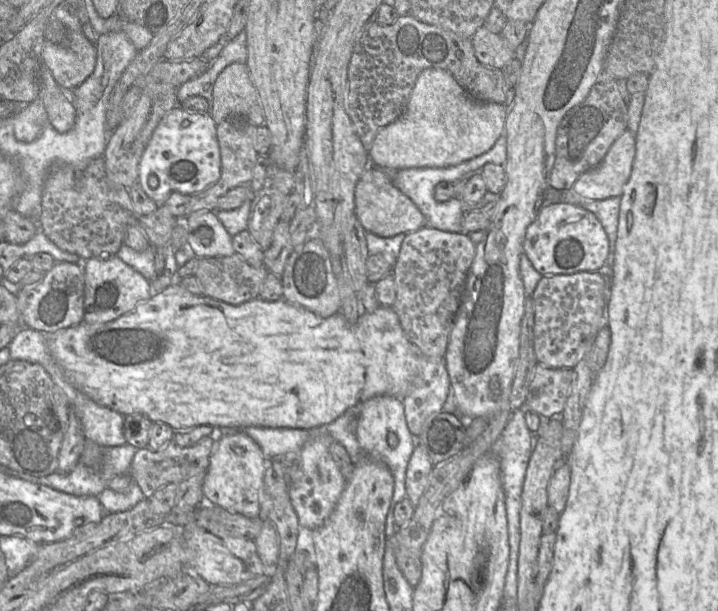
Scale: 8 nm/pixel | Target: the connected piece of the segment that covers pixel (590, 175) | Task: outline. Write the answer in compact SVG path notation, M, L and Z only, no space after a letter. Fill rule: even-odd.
M626 129L611 145L603 160L581 174L572 188L589 199L620 196L631 174L635 153L635 134Z

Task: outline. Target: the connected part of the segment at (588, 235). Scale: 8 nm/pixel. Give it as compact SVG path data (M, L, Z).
M554 202L544 205L526 230L523 253L542 276L598 271L610 280L607 234L594 213L573 204Z

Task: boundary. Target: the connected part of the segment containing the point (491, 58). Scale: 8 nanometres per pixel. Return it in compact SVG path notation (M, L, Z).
M485 25L471 38L475 56L484 66L502 69L515 57L515 51L499 33L491 32Z

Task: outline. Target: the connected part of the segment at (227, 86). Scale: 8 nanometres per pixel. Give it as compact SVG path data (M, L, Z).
M233 63L220 73L210 114L217 125L231 117L244 118L256 127L265 125L265 112L247 64Z

